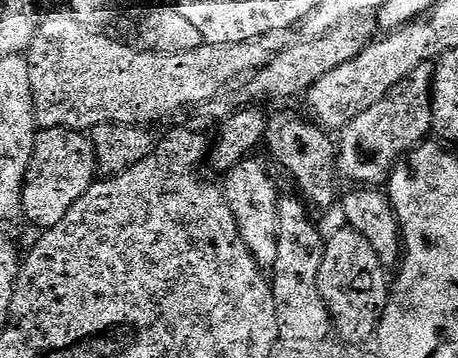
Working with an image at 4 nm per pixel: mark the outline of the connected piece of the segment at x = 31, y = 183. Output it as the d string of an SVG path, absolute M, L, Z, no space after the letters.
M40 129L35 136L35 147L31 163L27 169L27 178L23 181L23 204L21 213L39 226L40 231L53 228L65 220L65 212L81 200L81 196L96 181L95 153L90 137L78 130Z

